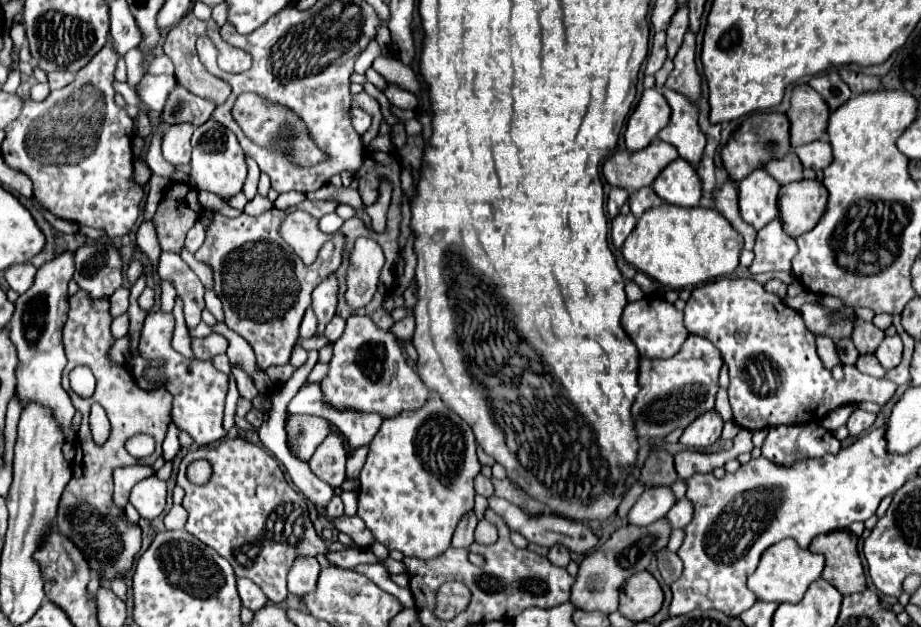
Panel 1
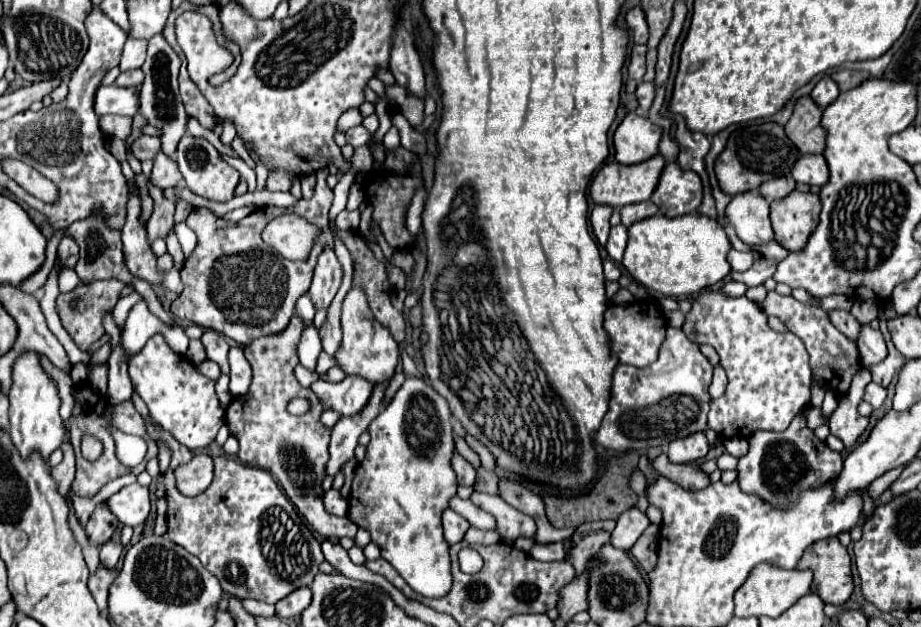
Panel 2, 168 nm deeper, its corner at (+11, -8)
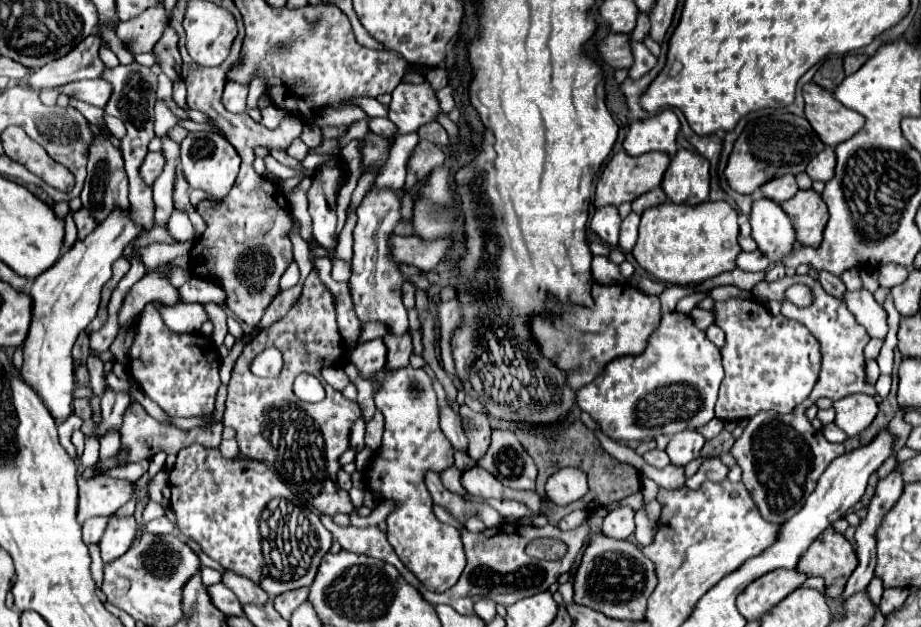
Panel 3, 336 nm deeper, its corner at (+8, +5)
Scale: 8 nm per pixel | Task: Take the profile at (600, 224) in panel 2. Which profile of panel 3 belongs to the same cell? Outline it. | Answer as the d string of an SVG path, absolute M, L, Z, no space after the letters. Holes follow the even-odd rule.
M602 207L596 209L592 221L590 221L590 229L600 235L608 245L618 247L618 235L620 235L620 215L616 207Z

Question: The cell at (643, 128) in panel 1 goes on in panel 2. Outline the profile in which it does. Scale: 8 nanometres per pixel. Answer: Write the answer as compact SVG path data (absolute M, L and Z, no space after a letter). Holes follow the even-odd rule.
M629 112L613 134L615 160L619 164L637 164L651 158L657 154L661 132L663 130L649 118Z

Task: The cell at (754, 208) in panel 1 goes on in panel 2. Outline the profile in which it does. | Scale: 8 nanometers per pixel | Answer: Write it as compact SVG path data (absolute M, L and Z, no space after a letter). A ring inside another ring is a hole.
M755 190L737 194L729 202L725 210L725 218L729 220L737 236L749 246L765 244L773 238L771 220L769 220L769 202L761 198L761 194Z

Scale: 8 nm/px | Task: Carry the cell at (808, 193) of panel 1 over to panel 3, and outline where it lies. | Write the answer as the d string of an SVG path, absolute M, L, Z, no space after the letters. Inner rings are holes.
M814 189L798 191L782 209L792 219L800 245L816 247L822 241L824 227L828 223L828 207L820 193Z

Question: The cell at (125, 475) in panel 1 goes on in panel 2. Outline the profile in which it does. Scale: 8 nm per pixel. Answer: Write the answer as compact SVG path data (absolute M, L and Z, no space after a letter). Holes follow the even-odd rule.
M101 502L95 506L95 510L85 526L85 532L91 542L103 544L117 532L117 526L119 526L119 522L117 522L117 518L113 518L113 514L109 514L109 506L105 506L105 502Z

